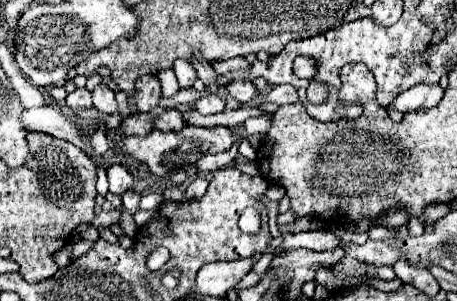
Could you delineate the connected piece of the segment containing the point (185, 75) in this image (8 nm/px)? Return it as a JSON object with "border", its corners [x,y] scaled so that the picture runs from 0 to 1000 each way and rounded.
{"border":[[[383,199],[379,239],[383,239],[383,252],[387,252],[396,292],[418,292],[422,272],[431,266],[431,246],[427,246],[422,219],[418,219],[409,199]]]}

